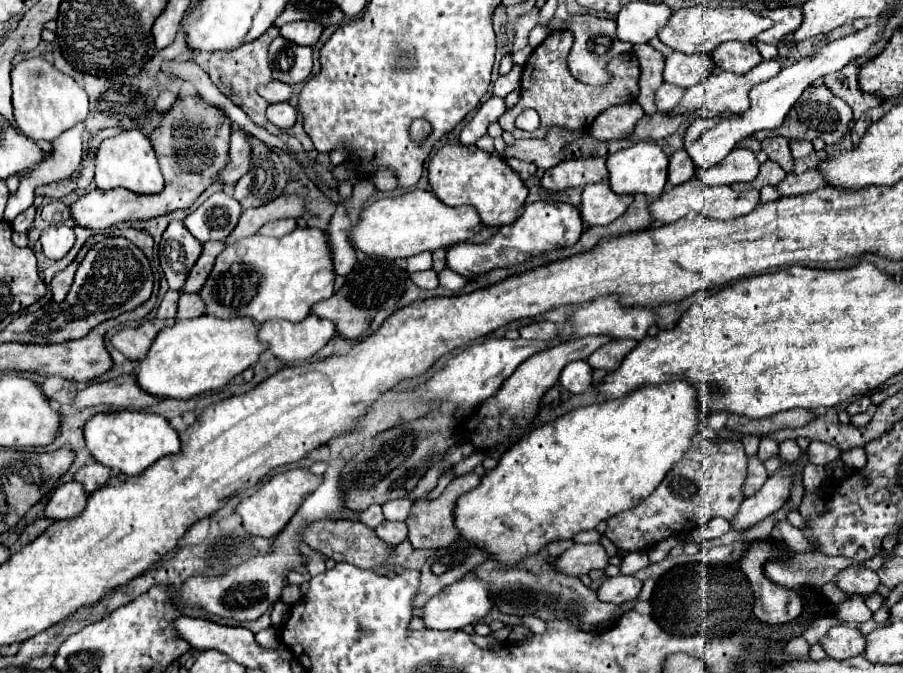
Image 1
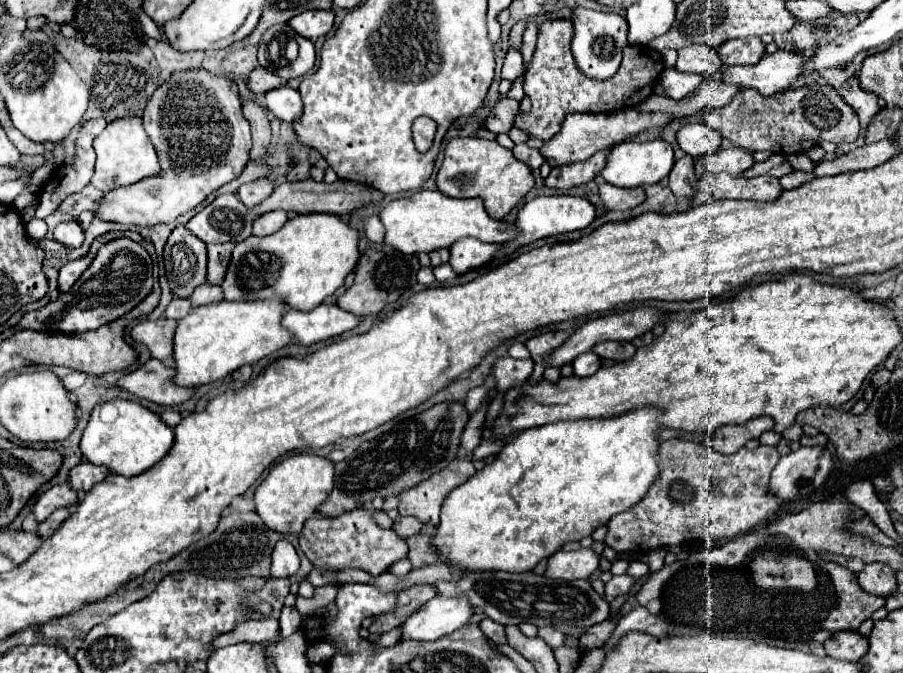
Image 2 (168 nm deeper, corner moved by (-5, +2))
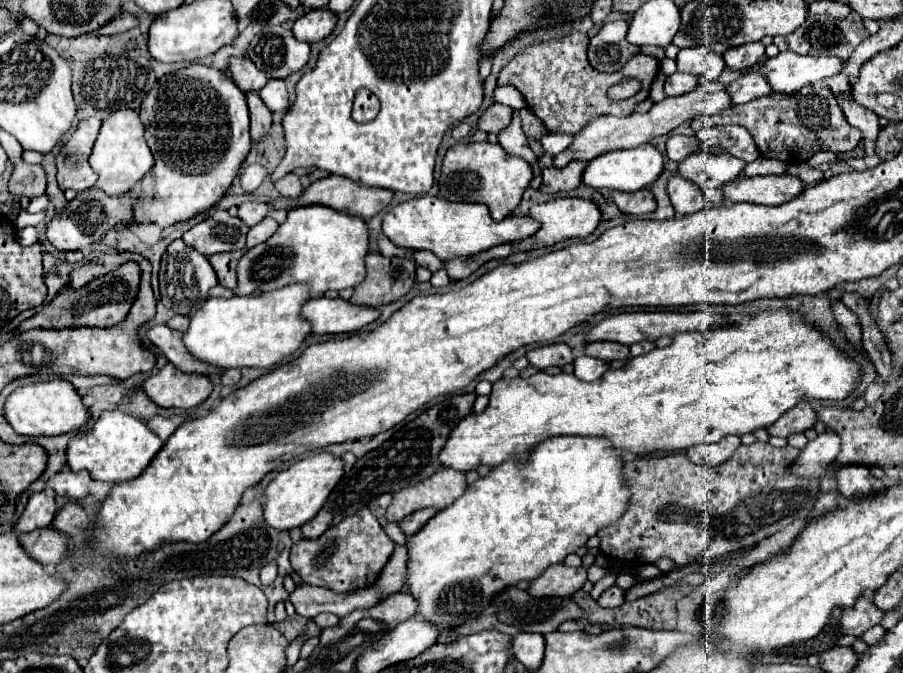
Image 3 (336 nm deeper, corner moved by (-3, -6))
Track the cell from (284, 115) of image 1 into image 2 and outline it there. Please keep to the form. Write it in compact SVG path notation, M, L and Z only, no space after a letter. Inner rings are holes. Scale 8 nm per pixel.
M289 85L267 91L263 95L263 99L265 99L265 107L281 121L295 121L303 113L303 103L301 103L299 91L291 89Z

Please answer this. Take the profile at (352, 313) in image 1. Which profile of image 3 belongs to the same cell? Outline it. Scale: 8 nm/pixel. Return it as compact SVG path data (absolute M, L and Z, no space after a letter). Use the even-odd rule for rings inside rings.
M379 253L365 257L367 275L359 287L355 287L353 297L349 299L353 305L365 305L379 309L383 305L389 305L411 291L415 283L415 261L411 257L383 257Z

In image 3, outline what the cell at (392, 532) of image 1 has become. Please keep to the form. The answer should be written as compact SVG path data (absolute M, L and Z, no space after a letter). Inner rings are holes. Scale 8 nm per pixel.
M435 509L415 511L415 513L411 513L409 517L405 517L403 521L399 521L399 527L401 527L401 531L403 531L407 537L413 537L417 531L423 529L423 525L425 525L435 513L437 513Z

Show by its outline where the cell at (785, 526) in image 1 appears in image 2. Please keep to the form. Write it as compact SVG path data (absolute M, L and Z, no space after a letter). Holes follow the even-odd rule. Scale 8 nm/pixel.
M819 561L819 565L831 575L837 603L835 609L827 615L823 621L823 629L827 631L857 631L857 627L869 619L877 609L885 607L883 597L869 595L857 585L857 577L853 571L849 571L843 565L831 563L831 561Z

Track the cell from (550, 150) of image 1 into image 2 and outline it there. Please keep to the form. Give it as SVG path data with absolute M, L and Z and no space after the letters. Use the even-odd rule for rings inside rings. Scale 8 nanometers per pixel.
M637 107L623 109L623 111L613 111L613 113L573 113L569 117L565 117L561 133L557 133L557 137L549 139L541 147L541 153L549 161L551 167L565 165L565 163L575 163L575 161L589 159L593 153L603 151L611 145L623 143L625 139L629 139L633 135L639 135L641 131L645 131L649 127L663 127L671 121L673 121L673 115L669 115L669 113L643 113Z

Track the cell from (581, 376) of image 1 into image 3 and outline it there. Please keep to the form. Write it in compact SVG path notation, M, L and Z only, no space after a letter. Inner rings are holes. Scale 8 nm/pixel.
M587 355L577 357L573 361L573 365L575 365L573 373L581 381L595 381L595 379L599 379L609 369L609 365L605 361L595 359L595 357L587 357Z

